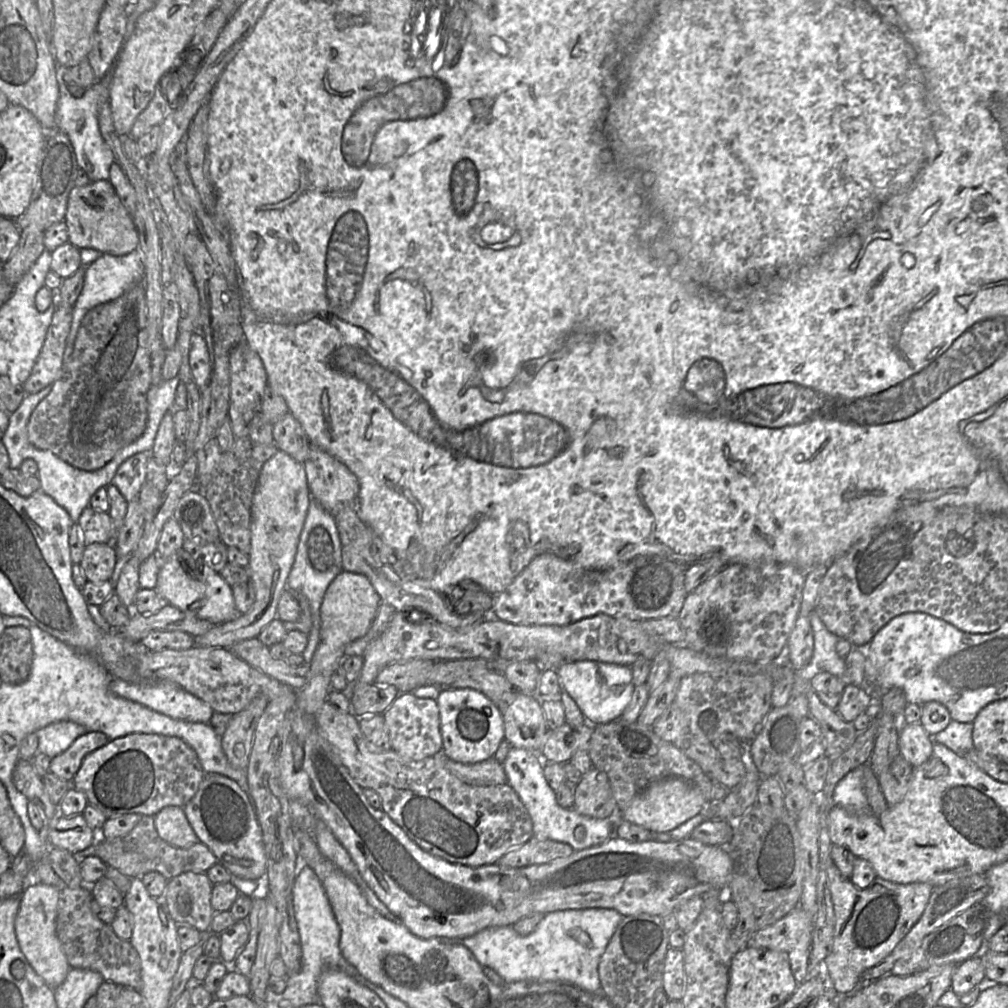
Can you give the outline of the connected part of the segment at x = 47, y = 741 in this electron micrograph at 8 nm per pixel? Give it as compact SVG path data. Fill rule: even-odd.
M59 721L38 730L38 751L50 759L67 750L87 729L72 721Z

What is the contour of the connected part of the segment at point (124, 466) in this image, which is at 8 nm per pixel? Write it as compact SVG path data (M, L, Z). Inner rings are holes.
M138 453L126 459L117 469L112 483L129 503L136 500L146 480L150 453Z

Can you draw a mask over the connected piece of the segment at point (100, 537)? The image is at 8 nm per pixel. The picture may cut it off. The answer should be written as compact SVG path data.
M88 506L81 513L77 525L86 546L113 543L114 526L107 512Z

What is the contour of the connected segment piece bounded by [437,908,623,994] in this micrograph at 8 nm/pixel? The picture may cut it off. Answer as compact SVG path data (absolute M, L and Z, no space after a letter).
M590 908L590 909L572 909L572 910L562 910L555 911L549 914L546 914L544 918L540 921L536 929L527 936L521 936L515 932L512 926L501 926L501 927L489 927L481 930L480 932L464 938L447 938L440 937L437 938L443 944L447 945L463 945L468 948L476 960L480 963L482 967L490 967L495 970L504 980L505 983L512 983L518 981L539 981L539 982L551 982L551 981L560 981L568 982L576 985L577 987L594 994L601 993L601 984L598 975L598 965L599 961L605 952L605 949L613 936L616 928L623 919L623 916L614 909L605 909L605 908Z

